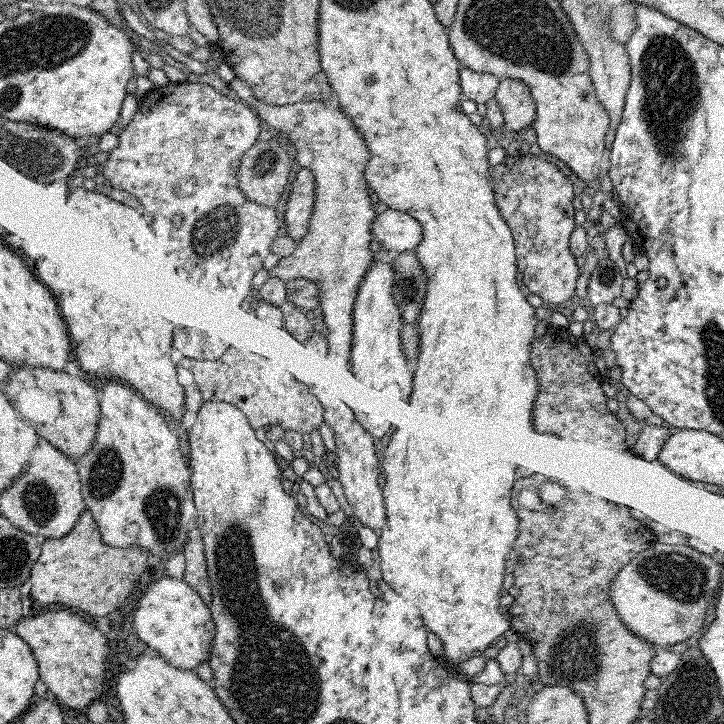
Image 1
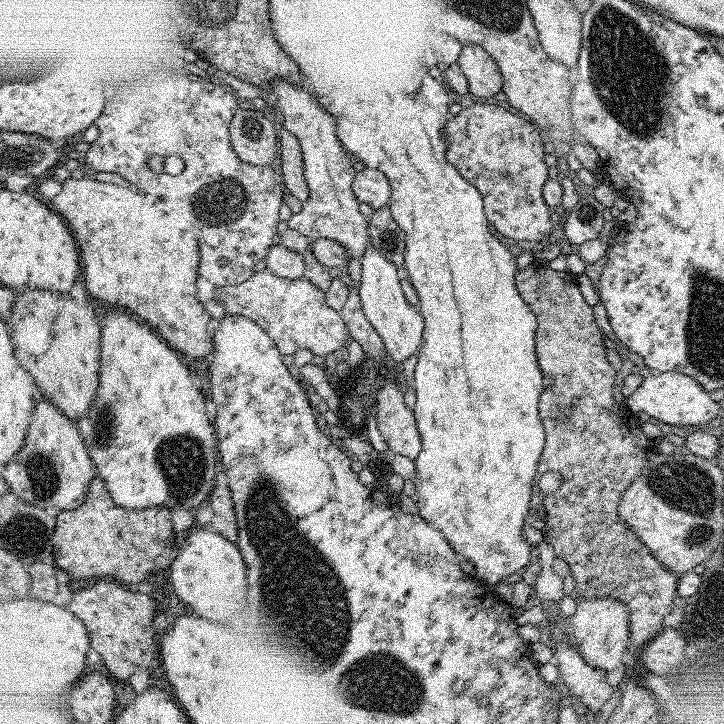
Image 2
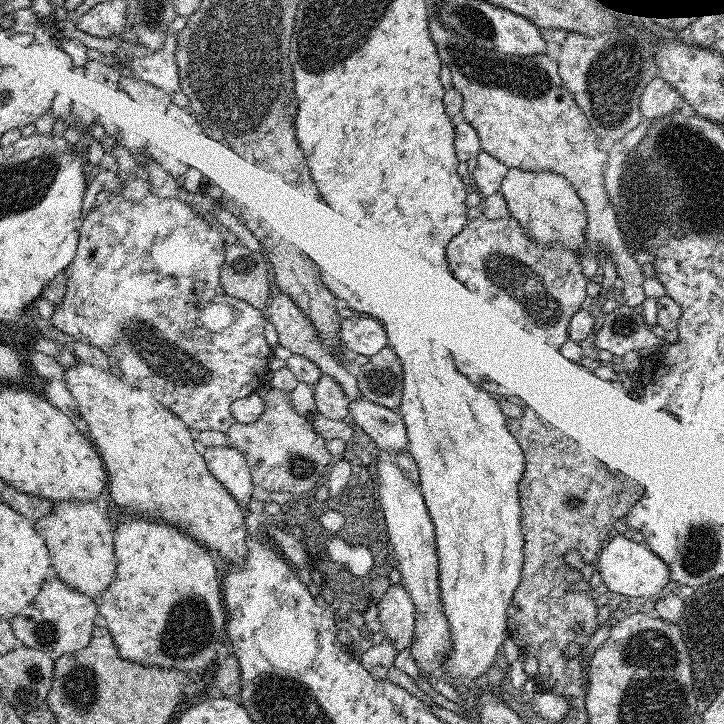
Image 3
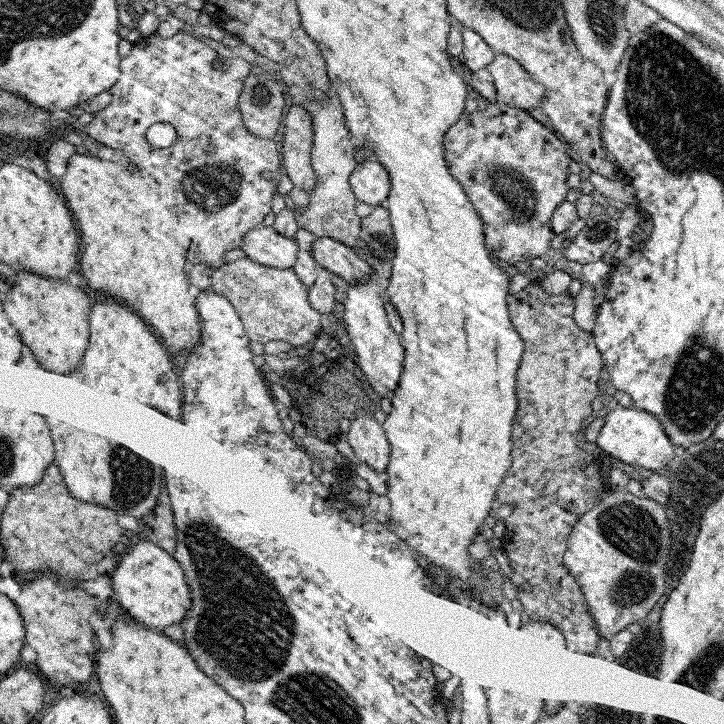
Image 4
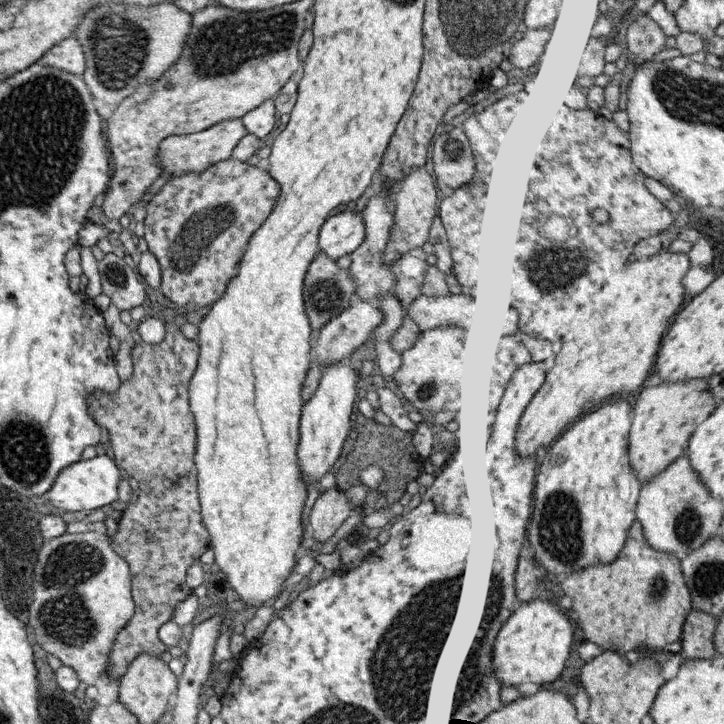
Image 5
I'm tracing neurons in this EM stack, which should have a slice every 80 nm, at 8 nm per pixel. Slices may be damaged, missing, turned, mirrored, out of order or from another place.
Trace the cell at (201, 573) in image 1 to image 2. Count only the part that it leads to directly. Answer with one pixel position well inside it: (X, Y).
(223, 521)

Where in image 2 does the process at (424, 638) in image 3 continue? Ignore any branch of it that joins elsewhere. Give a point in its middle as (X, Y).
(400, 330)

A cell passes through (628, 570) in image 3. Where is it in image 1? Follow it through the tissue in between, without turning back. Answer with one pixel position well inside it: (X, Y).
(698, 454)

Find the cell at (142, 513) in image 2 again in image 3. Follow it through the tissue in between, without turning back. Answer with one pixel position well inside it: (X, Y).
(101, 701)

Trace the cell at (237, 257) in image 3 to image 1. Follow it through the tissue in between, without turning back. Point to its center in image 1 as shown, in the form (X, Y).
(264, 171)

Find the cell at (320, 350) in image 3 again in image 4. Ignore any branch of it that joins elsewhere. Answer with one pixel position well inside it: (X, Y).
(298, 135)

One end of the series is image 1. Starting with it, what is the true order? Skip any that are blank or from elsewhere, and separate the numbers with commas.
1, 2, 4, 5, 3

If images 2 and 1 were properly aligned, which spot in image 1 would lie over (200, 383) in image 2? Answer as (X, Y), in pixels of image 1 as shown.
(185, 453)

